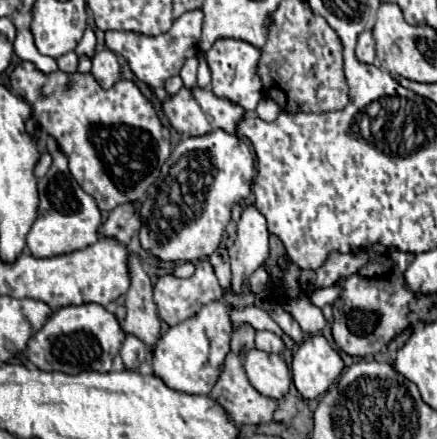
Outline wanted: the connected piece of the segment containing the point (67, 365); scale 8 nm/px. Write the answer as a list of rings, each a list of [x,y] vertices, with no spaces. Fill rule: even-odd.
[[[87,303],[79,307],[61,307],[49,317],[41,331],[37,331],[27,343],[27,357],[43,371],[63,371],[63,373],[81,373],[81,371],[111,371],[113,357],[119,353],[125,333],[113,313],[103,305]]]

